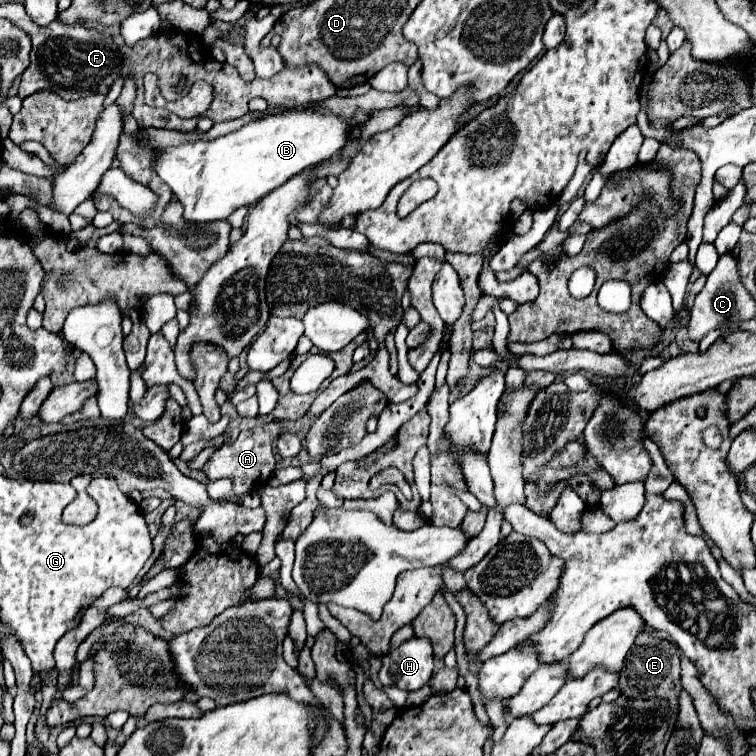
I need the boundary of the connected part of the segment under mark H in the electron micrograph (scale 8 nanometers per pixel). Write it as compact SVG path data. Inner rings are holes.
M410 638L396 650L382 656L378 680L406 692L426 686L432 678L432 644L424 638Z

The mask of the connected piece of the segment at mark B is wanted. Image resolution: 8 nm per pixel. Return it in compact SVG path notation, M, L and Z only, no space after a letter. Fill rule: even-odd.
M298 108L284 110L280 114L266 114L264 118L212 142L164 148L154 170L180 198L180 204L184 206L184 220L228 220L228 216L240 206L248 208L256 204L262 196L280 188L294 174L334 156L334 152L338 152L338 148L346 142L350 126L362 124L366 116L370 116L370 112L356 112L354 120L344 120L336 114Z

